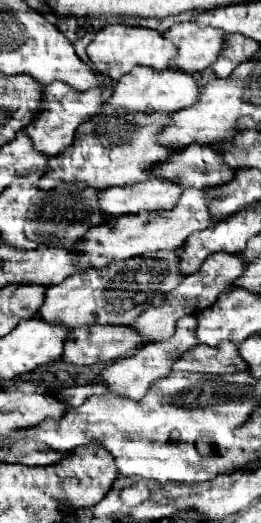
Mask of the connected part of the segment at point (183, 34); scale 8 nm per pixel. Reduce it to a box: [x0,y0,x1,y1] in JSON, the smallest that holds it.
[164,20,224,72]

